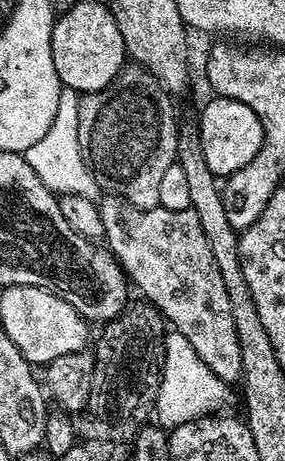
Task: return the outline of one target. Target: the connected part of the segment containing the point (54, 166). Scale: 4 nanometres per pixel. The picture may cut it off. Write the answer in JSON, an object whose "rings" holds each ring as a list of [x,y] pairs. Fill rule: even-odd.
{"rings":[[[63,90],[59,94],[59,110],[55,110],[55,122],[51,122],[51,130],[47,130],[47,134],[43,134],[43,138],[39,138],[39,142],[35,142],[35,146],[31,146],[24,152],[25,161],[31,166],[31,170],[35,170],[35,174],[50,192],[54,194],[72,194],[74,196],[84,195],[85,188],[89,188],[95,184],[95,177],[88,164],[85,163],[85,156],[81,152],[79,146],[79,102],[81,96],[76,92]]]}

